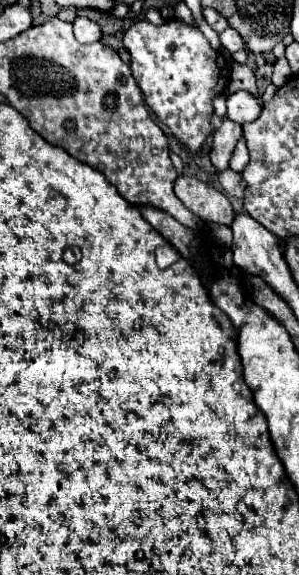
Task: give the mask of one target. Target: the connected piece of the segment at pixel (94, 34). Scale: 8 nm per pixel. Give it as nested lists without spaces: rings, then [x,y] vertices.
[[[76,17],[74,19],[74,37],[78,43],[94,43],[94,41],[100,41],[102,31],[94,21],[90,21],[86,17]]]

